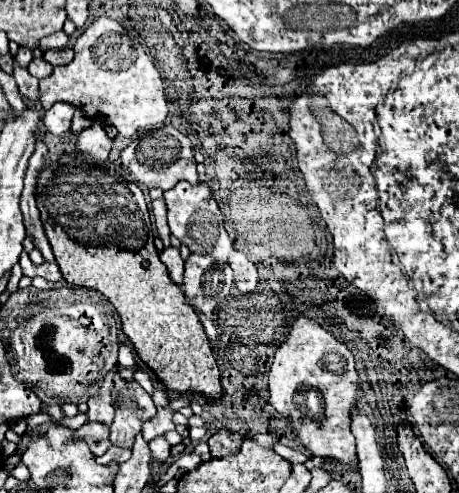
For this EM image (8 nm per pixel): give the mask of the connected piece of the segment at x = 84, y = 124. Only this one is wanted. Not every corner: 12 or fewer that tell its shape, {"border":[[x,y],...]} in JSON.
{"border":[[76,110],[71,131],[78,133],[93,124],[82,110]]}

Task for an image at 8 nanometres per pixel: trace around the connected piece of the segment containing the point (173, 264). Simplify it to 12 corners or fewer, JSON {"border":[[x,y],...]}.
{"border":[[166,247],[160,261],[166,265],[176,285],[184,277],[184,261],[180,251]]}

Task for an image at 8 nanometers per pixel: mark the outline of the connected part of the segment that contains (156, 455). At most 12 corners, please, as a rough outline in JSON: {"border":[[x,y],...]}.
{"border":[[154,437],[150,443],[152,459],[166,463],[170,445],[164,437]]}

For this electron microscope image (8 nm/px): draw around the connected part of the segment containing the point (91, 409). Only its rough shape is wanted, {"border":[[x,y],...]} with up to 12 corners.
{"border":[[106,377],[106,387],[88,399],[88,421],[112,425],[112,377]]}

